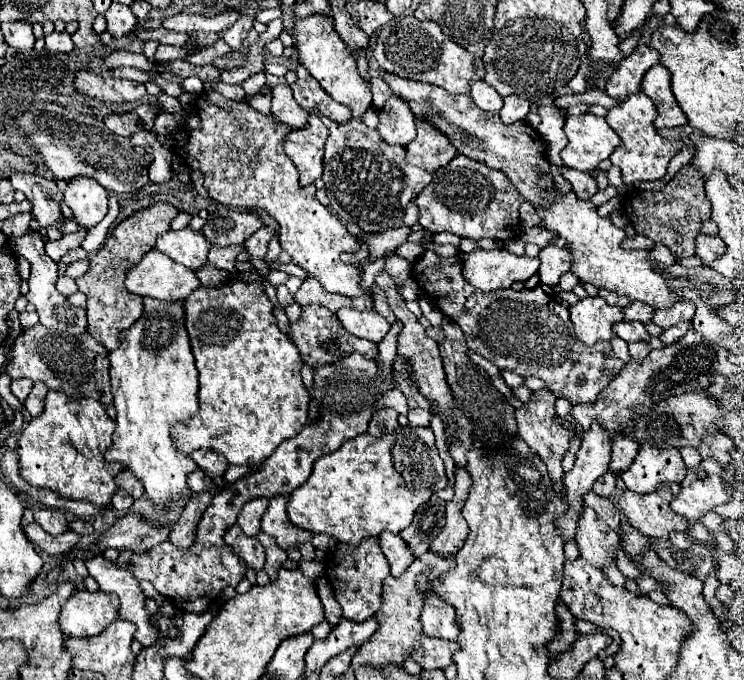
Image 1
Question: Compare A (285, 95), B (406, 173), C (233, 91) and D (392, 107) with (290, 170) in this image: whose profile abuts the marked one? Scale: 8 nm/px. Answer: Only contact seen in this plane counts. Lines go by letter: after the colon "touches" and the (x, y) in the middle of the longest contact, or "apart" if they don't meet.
A: touches (281, 122)
B: touches (336, 215)
C: touches (224, 96)
D: apart

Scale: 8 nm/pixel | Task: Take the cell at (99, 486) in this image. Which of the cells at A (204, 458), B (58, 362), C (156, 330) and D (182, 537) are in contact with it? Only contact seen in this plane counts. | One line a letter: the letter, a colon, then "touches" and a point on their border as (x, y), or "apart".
A: apart
B: touches (77, 397)
C: touches (109, 446)
D: apart

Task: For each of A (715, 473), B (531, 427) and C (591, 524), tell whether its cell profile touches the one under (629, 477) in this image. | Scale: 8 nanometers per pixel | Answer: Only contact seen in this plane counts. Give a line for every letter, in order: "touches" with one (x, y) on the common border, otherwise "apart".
A: touches (685, 475)
B: apart
C: apart

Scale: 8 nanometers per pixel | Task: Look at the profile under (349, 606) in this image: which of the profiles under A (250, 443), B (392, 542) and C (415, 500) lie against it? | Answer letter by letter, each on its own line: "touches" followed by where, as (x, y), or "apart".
A: apart
B: touches (384, 555)
C: touches (359, 542)

